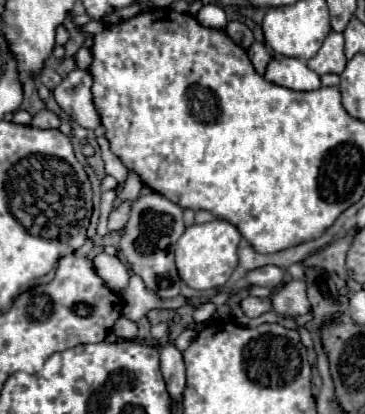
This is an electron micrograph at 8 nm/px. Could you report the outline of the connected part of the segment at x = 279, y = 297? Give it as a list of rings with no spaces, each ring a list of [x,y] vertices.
[[[291,280],[291,282],[283,284],[273,294],[271,304],[279,316],[285,316],[285,318],[305,316],[311,310],[309,300],[307,300],[307,292],[305,292],[305,282],[303,280]]]

